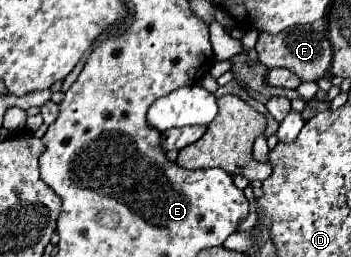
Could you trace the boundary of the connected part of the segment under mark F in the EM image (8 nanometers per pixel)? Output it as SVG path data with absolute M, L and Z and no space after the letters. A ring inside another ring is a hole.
M297 26L297 28L287 28L285 32L279 34L267 34L267 38L259 38L255 44L255 50L259 54L261 64L265 64L269 70L271 68L287 68L293 74L297 74L303 82L307 80L317 80L321 78L329 66L331 66L331 42L323 32L313 30L311 26Z

